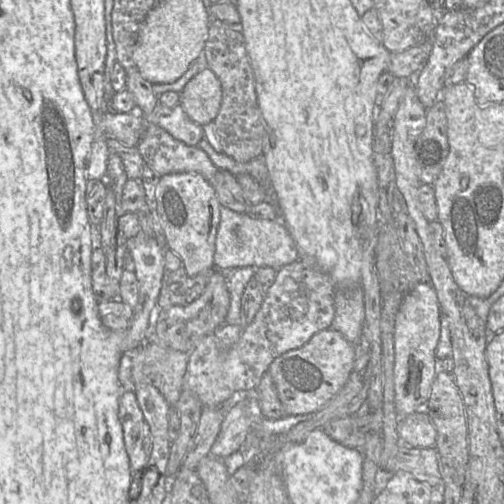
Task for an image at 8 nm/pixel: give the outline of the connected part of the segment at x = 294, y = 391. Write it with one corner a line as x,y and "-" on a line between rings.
327,328
314,334
302,347
275,358
269,372
287,415
313,413
329,402
348,380
355,357
356,347
340,332

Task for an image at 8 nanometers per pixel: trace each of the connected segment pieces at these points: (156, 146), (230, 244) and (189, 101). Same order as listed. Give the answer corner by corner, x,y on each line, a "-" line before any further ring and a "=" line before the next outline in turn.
146,121
136,148
146,165
159,175
196,172
210,182
218,170
198,146
188,146
163,128
=
220,205
220,221
214,253
217,270
227,273
239,267
268,266
277,271
298,259
296,243
282,221
257,219
=
209,68
192,77
179,93
179,105
192,121
201,126
214,121
221,100
221,83

